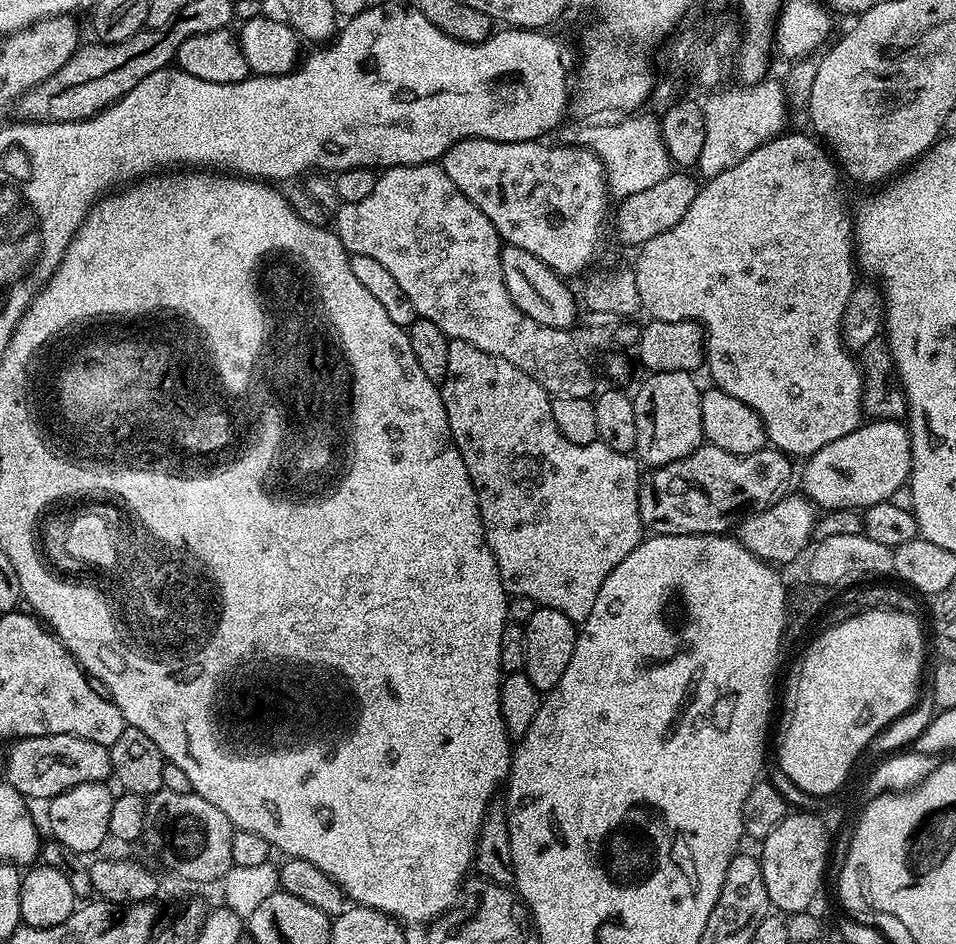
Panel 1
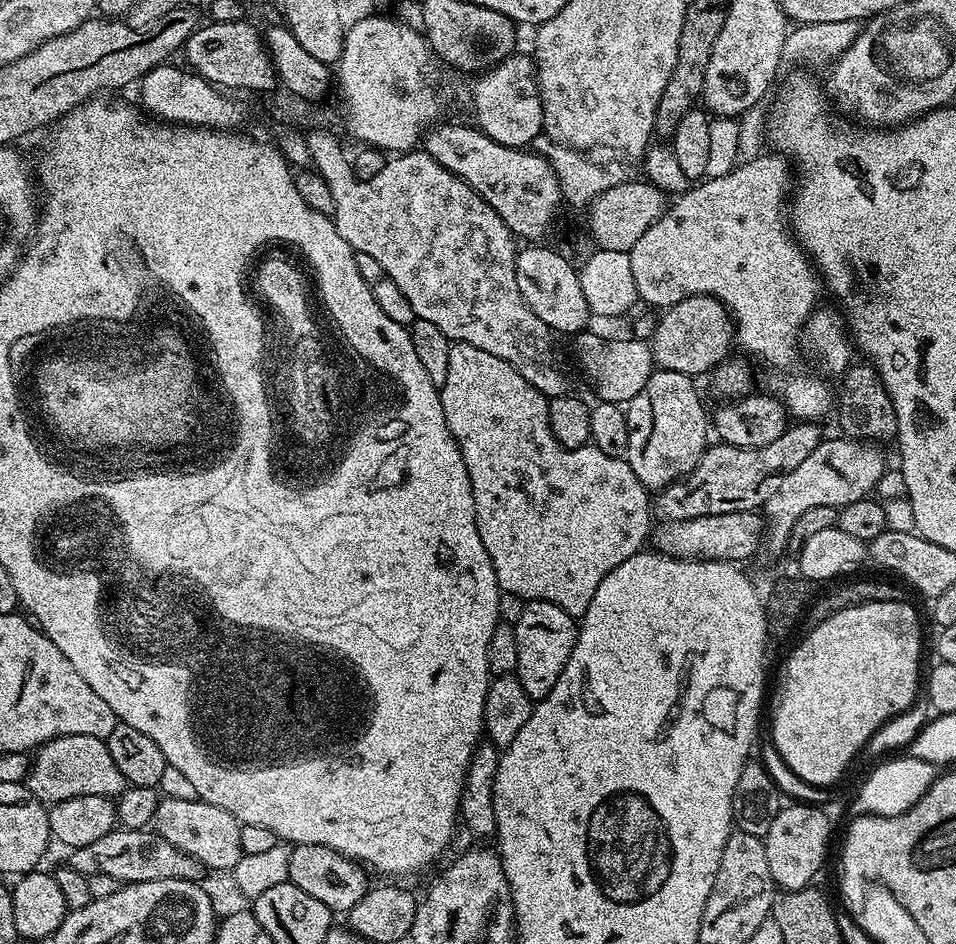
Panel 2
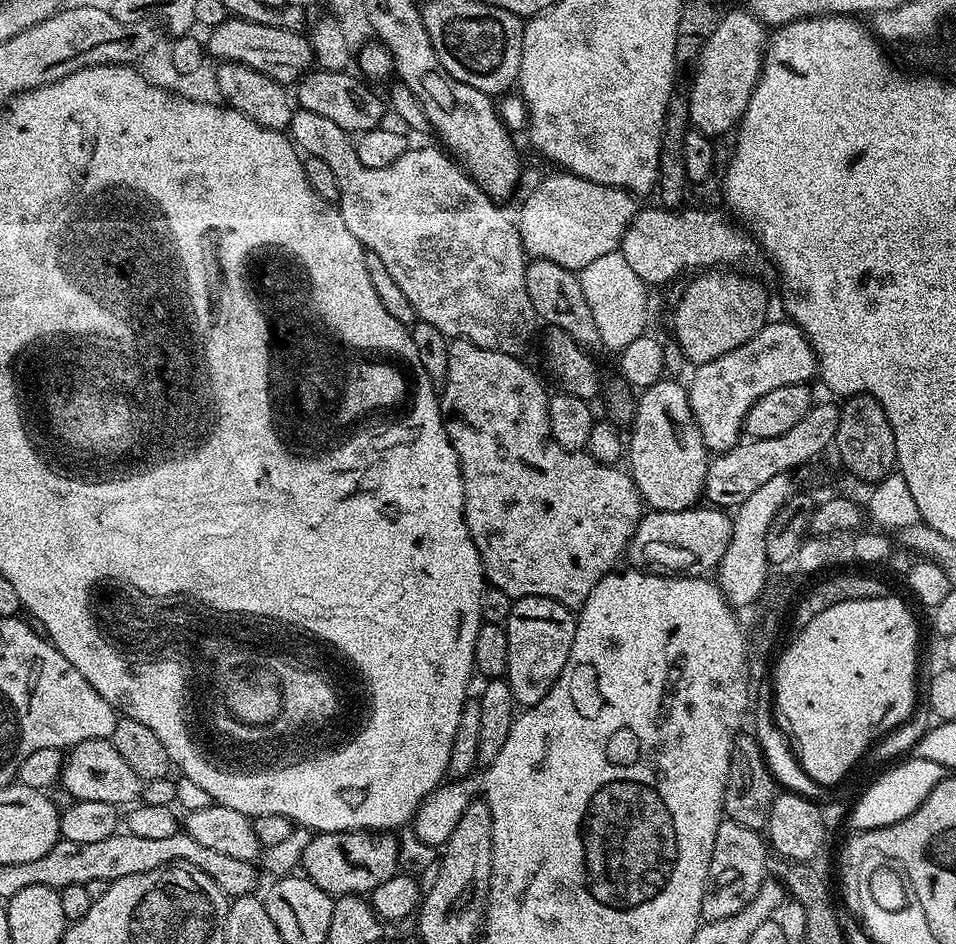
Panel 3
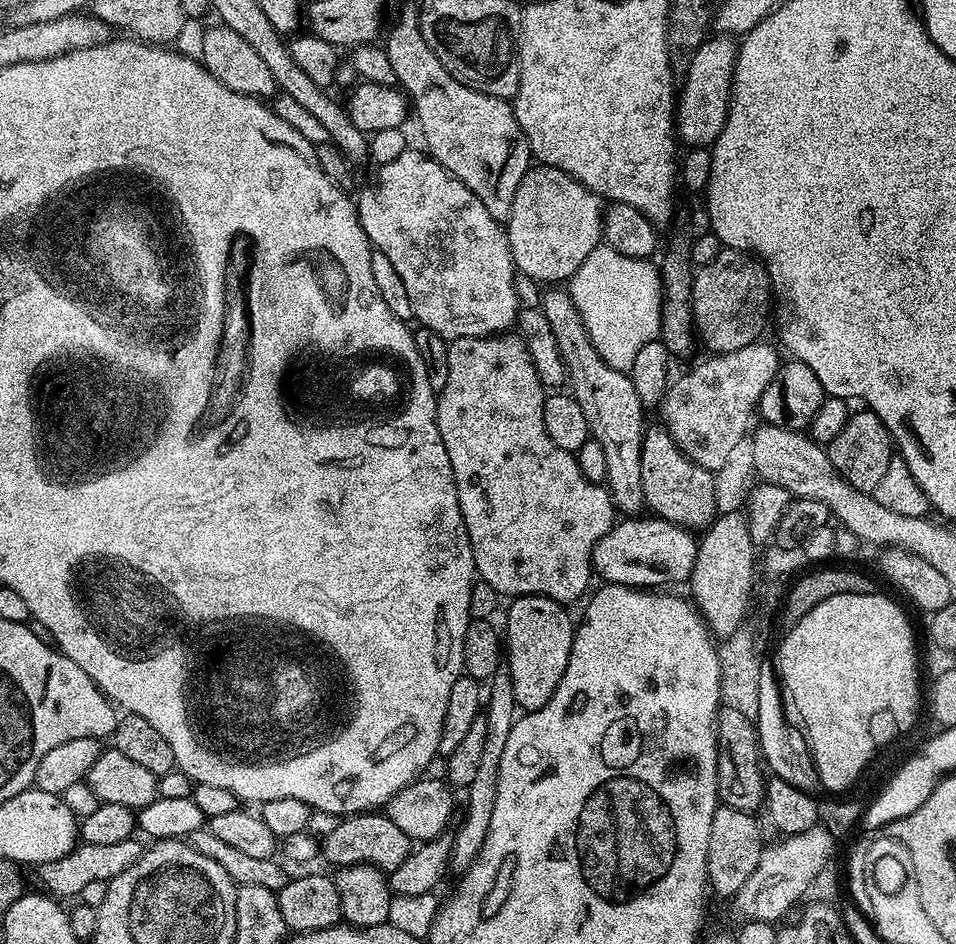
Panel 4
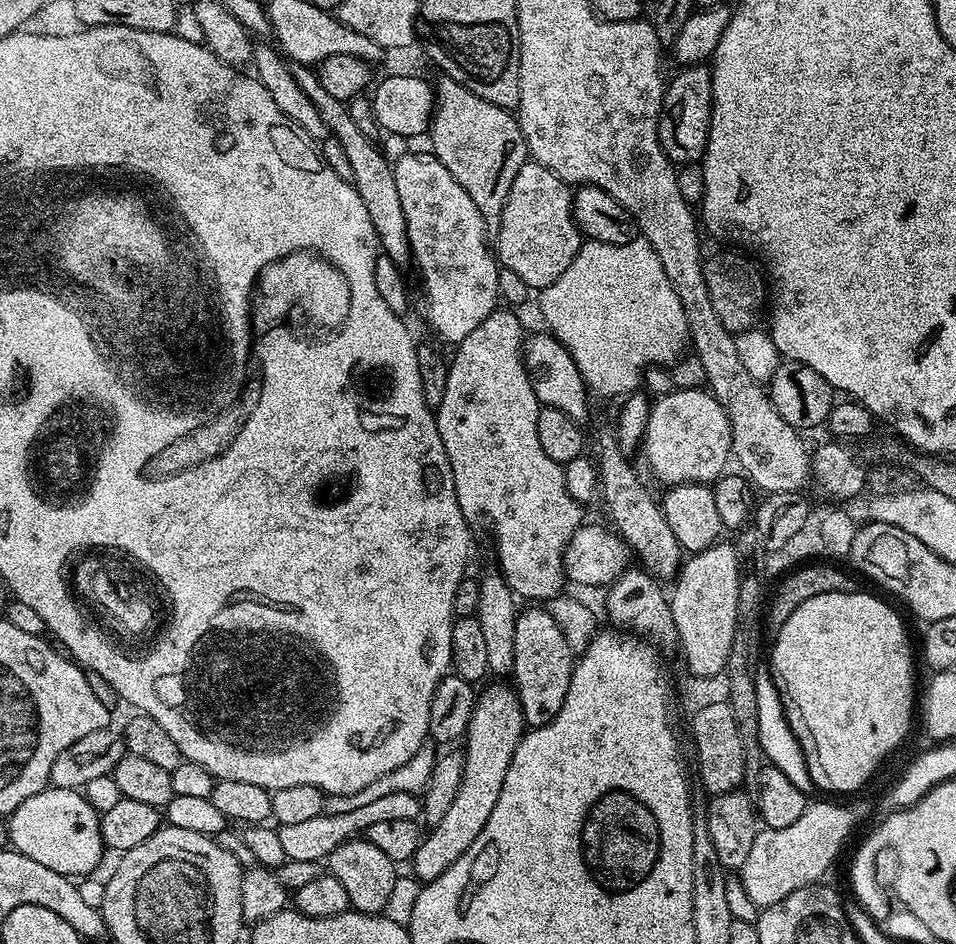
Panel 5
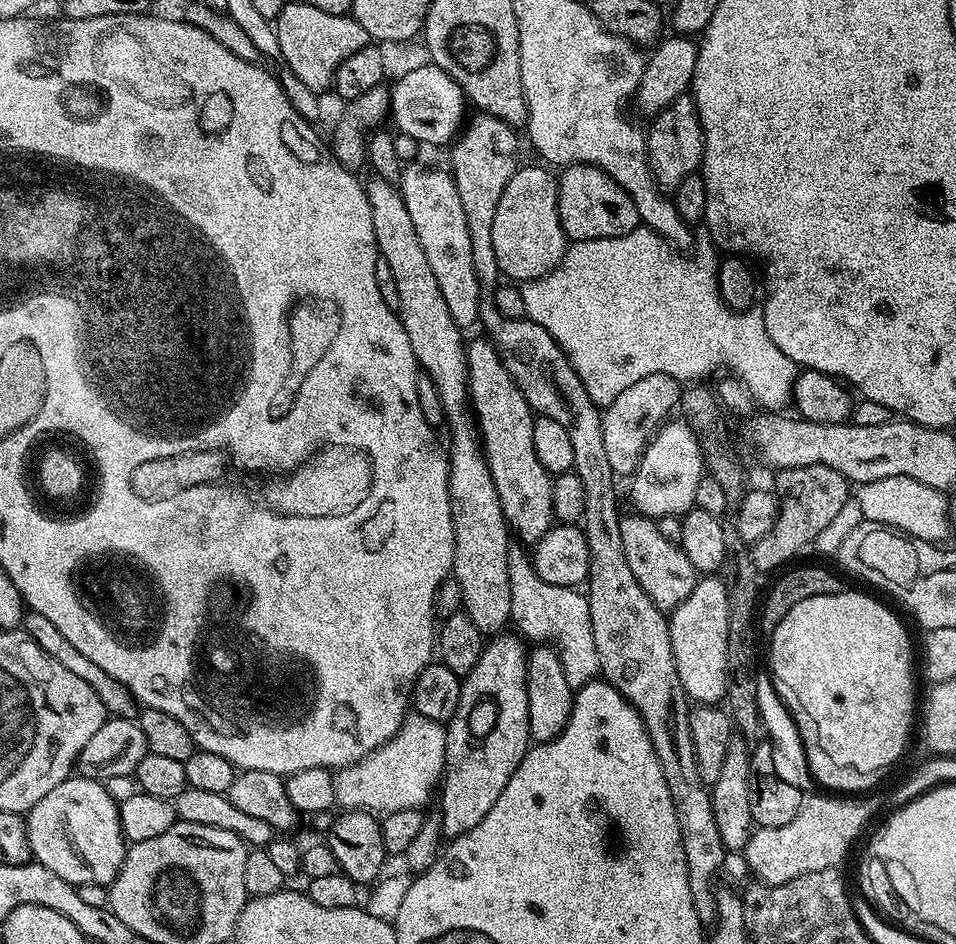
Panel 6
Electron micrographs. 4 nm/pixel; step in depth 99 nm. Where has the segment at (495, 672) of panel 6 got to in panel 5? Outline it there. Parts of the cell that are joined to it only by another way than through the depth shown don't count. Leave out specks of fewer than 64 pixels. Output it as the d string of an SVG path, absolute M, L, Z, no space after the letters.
M504 682L492 683L496 684L477 695L468 729L462 737L462 786L458 786L458 794L454 794L454 802L446 809L442 822L438 822L436 828L427 829L420 841L419 850L412 855L411 875L421 882L438 878L447 868L454 866L454 862L458 862L458 858L470 850L470 842L482 834L486 822L490 822L494 802L498 802L498 794L502 794L502 782L506 778L506 770L510 770L514 750L526 731L520 700L515 691L509 685L507 688Z

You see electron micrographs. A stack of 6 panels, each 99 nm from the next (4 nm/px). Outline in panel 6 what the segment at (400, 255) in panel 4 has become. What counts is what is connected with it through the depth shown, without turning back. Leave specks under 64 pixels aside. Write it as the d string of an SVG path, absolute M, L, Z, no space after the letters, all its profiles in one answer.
M405 167L398 187L404 195L406 210L410 210L410 218L414 218L418 242L422 242L422 250L426 250L434 278L438 278L442 298L446 298L446 306L458 327L468 330L472 323L477 323L480 315L481 295L474 274L474 258L470 258L470 230L466 230L466 214L452 173L440 168Z

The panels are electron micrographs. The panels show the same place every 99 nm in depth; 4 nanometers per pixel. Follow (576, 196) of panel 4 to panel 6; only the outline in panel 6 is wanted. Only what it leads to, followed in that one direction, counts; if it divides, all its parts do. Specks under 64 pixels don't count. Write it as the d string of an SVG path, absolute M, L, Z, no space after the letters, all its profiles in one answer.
M536 164L517 167L510 182L506 182L506 190L502 190L502 198L498 198L498 210L494 210L494 255L498 257L501 273L505 277L509 276L512 282L537 280L550 274L564 256L566 247L566 237L558 214L560 186L557 177L551 176L547 167Z

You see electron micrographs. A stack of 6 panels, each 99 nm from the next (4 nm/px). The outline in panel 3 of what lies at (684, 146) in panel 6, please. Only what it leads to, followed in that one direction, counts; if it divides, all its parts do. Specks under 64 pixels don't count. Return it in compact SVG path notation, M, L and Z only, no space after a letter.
M747 10L725 12L694 64L696 77L690 80L688 90L688 118L695 131L719 138L739 125L760 77L765 47L766 28L757 16Z

